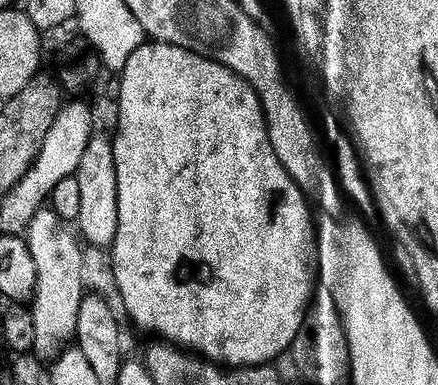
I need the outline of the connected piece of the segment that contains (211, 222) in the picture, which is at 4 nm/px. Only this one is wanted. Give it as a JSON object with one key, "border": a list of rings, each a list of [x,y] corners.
{"border":[[[146,42],[138,46],[131,54],[131,58],[127,58],[127,62],[122,66],[119,79],[121,79],[121,85],[115,90],[118,118],[115,131],[111,136],[113,153],[115,154],[115,178],[119,186],[119,226],[115,230],[111,253],[113,252],[113,280],[117,283],[117,292],[121,295],[121,304],[125,307],[125,312],[129,315],[130,322],[135,327],[142,328],[145,332],[158,332],[161,335],[158,337],[162,341],[178,345],[185,350],[192,350],[194,353],[200,354],[204,359],[212,360],[213,363],[222,366],[246,368],[252,364],[268,364],[276,361],[276,356],[284,348],[286,351],[292,345],[293,339],[297,337],[297,331],[301,328],[305,312],[309,308],[309,302],[313,299],[315,265],[317,262],[317,233],[315,231],[315,216],[309,213],[309,208],[311,209],[310,201],[301,193],[299,186],[287,174],[287,170],[283,170],[279,158],[275,158],[275,150],[271,150],[271,142],[267,138],[267,130],[265,129],[265,115],[261,109],[259,98],[253,93],[252,86],[243,77],[236,76],[230,68],[215,62],[210,56],[200,56],[198,52],[192,52],[174,44],[163,44],[160,42]]]}

